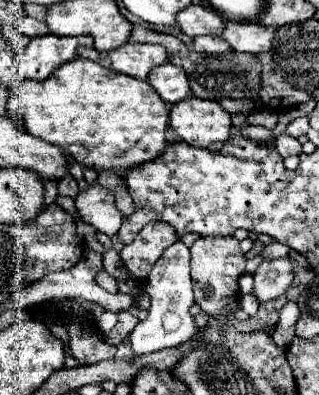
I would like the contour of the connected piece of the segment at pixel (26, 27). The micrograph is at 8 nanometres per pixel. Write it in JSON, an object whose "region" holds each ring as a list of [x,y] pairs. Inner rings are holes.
{"region":[[[22,17],[20,23],[18,23],[18,31],[24,33],[26,37],[40,37],[40,35],[48,33],[48,25],[34,21],[32,17]]]}

